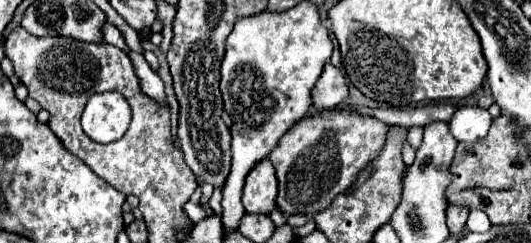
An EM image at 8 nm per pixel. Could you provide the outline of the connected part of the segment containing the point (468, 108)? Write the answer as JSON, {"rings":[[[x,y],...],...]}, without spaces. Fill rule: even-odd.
{"rings":[[[464,105],[454,111],[454,117],[448,121],[450,133],[458,141],[480,141],[486,137],[492,125],[492,117],[486,109],[478,105]]]}

